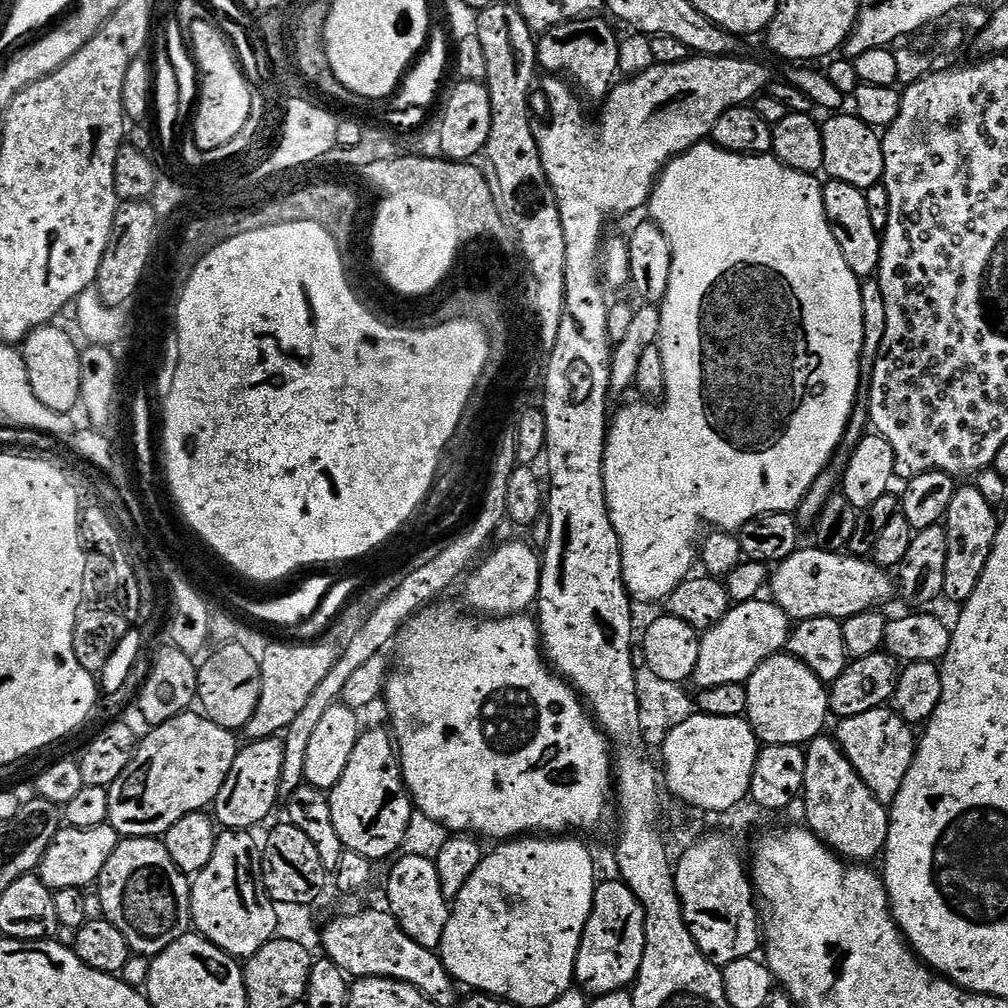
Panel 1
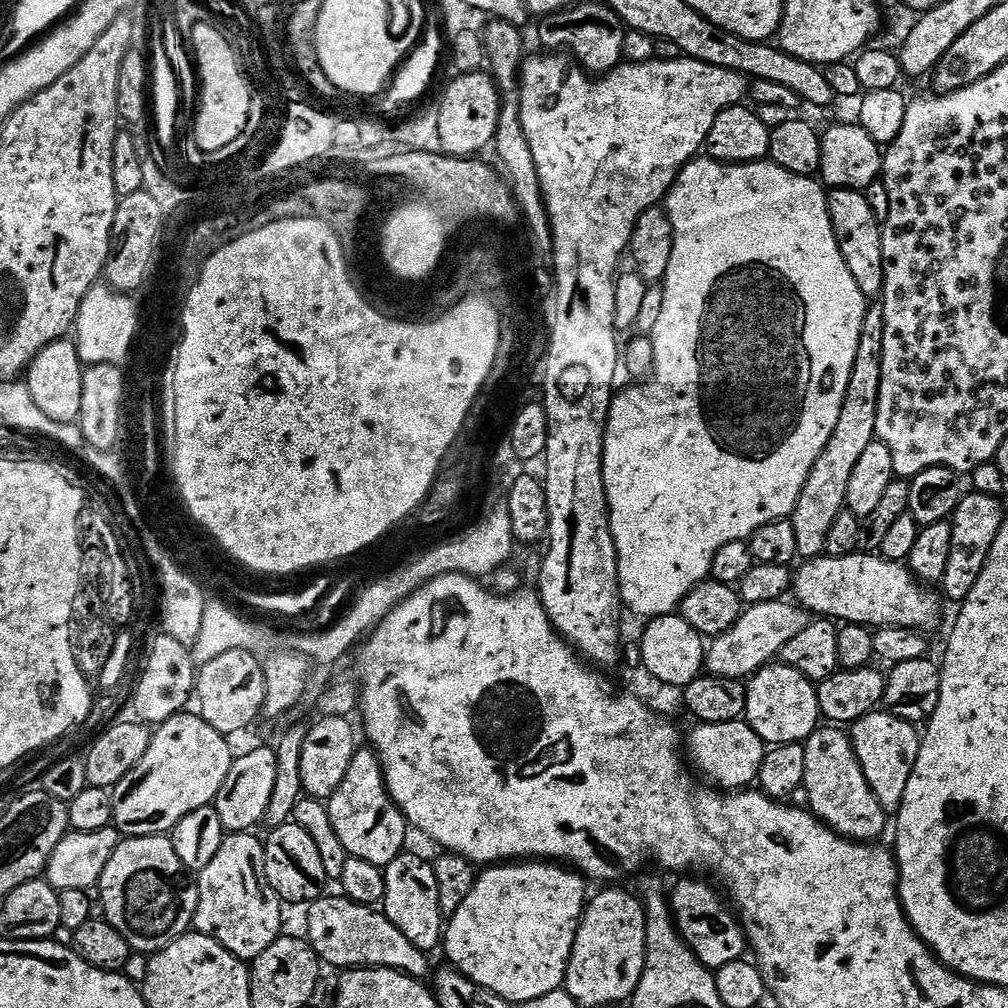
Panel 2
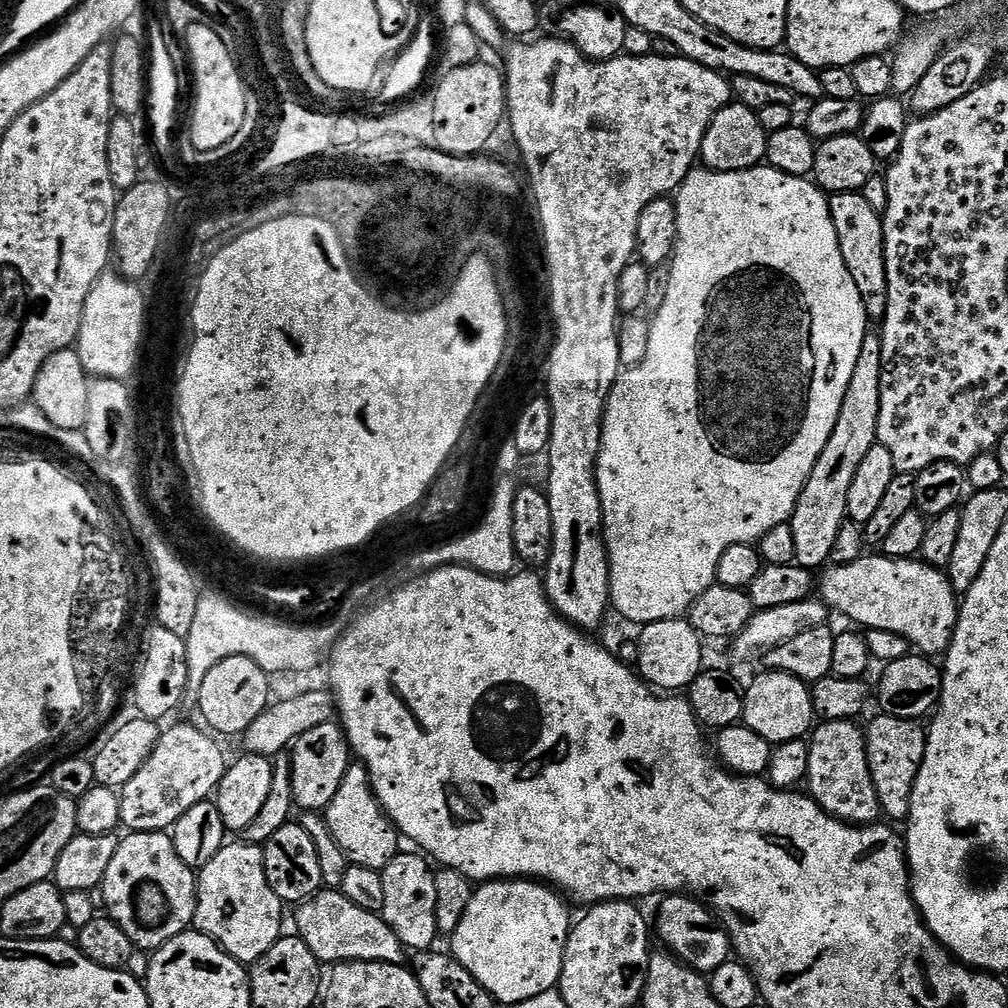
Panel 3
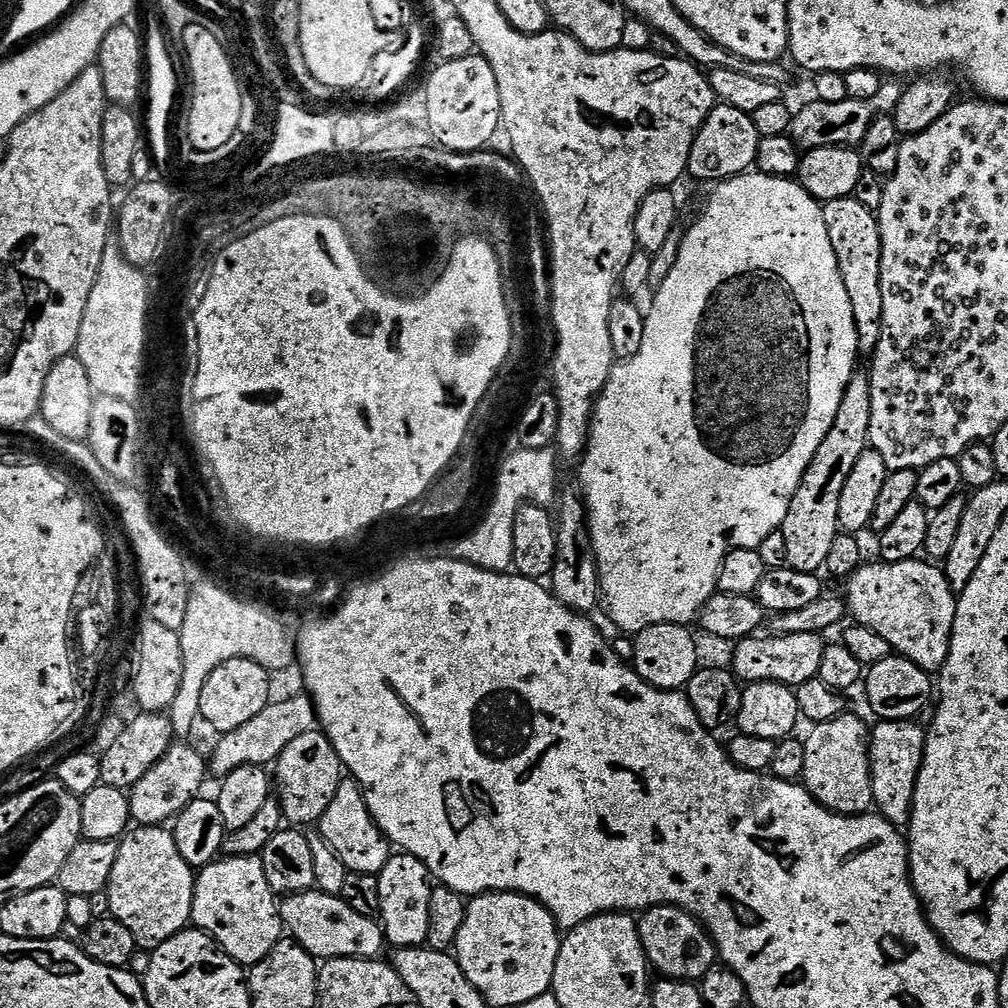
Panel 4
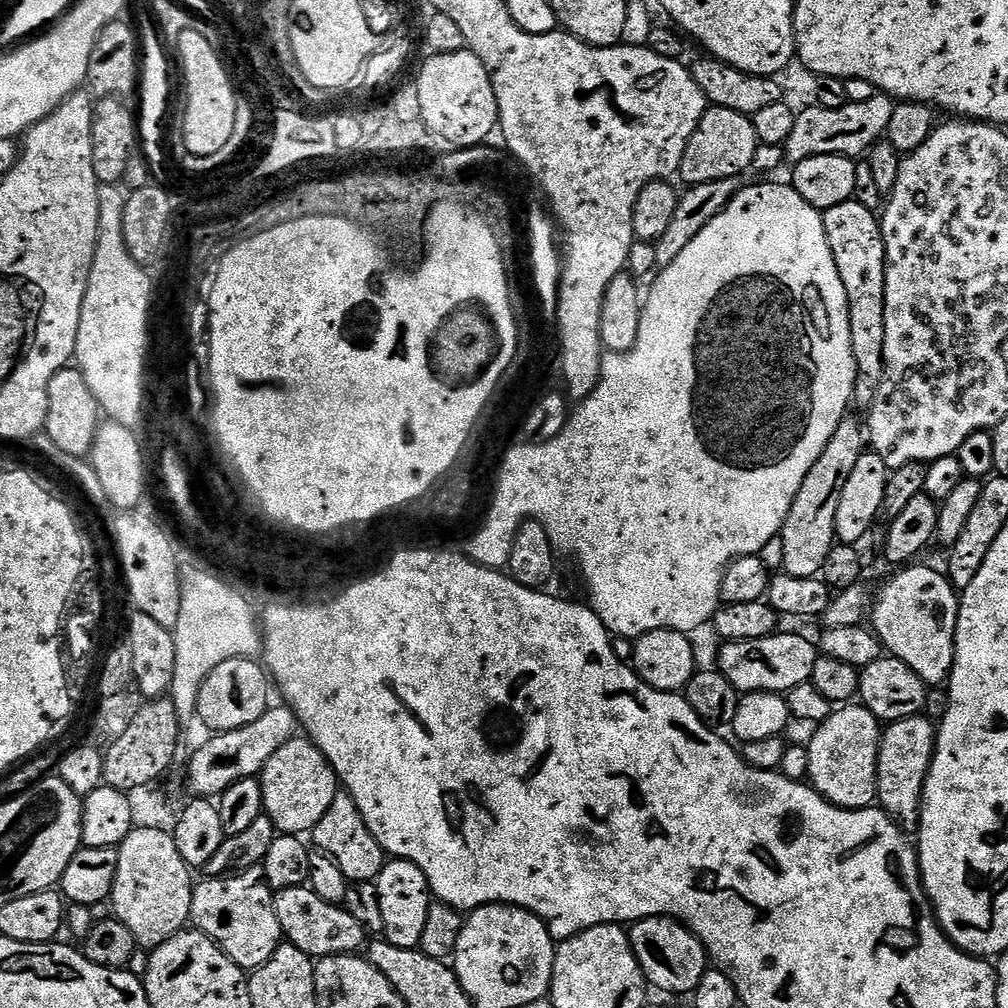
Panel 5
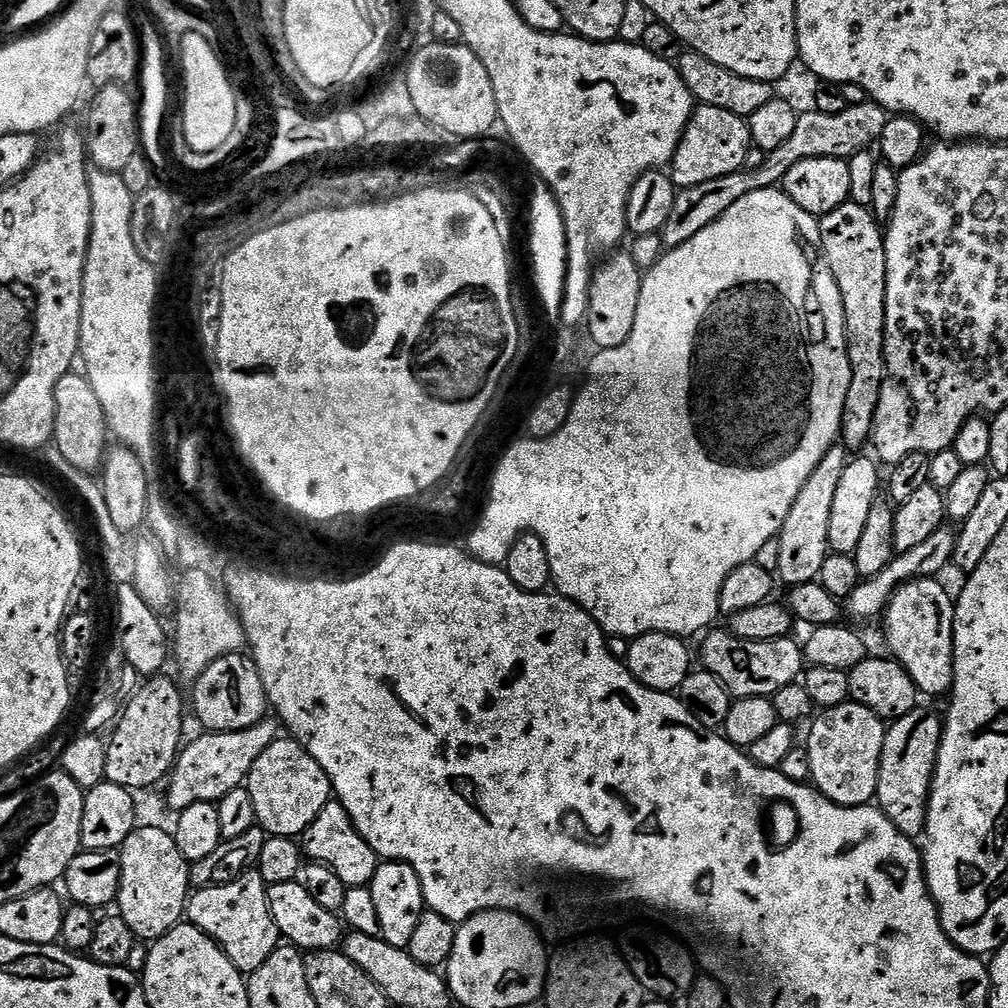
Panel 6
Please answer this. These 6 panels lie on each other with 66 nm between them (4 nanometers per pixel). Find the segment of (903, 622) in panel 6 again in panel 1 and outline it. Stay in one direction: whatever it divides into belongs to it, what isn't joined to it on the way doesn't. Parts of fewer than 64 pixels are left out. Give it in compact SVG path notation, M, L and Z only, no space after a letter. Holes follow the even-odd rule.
M801 547L775 565L770 576L770 596L794 622L829 616L843 621L854 614L879 609L894 592L894 580L879 564L844 552ZM772 588L772 592L771 592Z

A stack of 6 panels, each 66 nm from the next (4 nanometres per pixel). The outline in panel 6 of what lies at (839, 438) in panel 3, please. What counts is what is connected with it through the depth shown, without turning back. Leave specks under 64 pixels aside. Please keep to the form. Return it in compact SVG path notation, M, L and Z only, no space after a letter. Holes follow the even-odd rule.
M834 446L818 462L814 474L806 478L806 486L798 490L798 498L794 498L794 506L790 506L790 514L786 514L786 522L780 527L780 545L776 572L788 583L811 584L822 570L822 562L830 554L828 539L830 538L830 509L834 507L834 493L838 491L838 482L842 482L842 474L850 459L847 447Z

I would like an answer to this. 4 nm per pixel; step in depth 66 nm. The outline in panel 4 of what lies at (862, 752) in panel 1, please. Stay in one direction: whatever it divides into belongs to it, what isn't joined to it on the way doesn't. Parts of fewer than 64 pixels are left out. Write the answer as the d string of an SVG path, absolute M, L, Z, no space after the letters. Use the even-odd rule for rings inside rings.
M882 720L870 732L872 799L879 815L897 826L912 822L914 790L924 761L925 739L925 729L920 729L912 720Z

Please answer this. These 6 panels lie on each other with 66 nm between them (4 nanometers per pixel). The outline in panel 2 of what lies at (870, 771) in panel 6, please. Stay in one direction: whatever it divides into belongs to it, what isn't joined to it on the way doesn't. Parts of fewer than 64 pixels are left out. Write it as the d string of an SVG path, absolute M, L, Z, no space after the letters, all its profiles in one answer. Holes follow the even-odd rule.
M820 726L803 741L806 754L806 774L803 795L808 795L807 807L812 815L824 821L832 831L847 840L876 842L884 832L884 807L870 790L866 774L858 762L852 737L843 727Z

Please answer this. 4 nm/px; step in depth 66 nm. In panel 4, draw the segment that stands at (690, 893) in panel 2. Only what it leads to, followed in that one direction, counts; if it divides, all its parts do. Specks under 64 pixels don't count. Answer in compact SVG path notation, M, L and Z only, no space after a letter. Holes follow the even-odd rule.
M659 904L657 908L647 909L639 917L640 937L642 938L642 946L644 953L648 959L649 965L653 969L660 971L661 977L669 980L686 980L689 982L698 982L706 974L706 970L710 970L710 966L718 963L716 954L716 944L708 935L704 925L700 923L696 917L691 916L685 908L675 908L672 904Z

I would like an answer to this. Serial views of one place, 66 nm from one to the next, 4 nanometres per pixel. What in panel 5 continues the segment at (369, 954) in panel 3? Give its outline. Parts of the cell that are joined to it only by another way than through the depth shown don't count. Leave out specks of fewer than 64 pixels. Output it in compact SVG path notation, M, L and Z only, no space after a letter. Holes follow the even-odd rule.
M282 888L273 895L272 901L283 939L298 946L298 950L302 950L307 956L346 956L359 953L365 947L366 930L362 922L358 922L358 918L354 918L354 914L350 914L347 908L318 898L312 888Z

